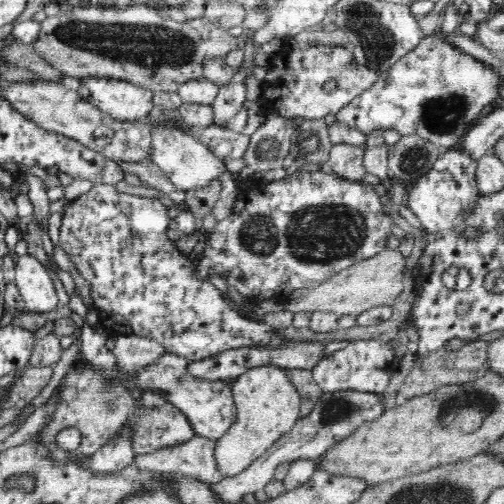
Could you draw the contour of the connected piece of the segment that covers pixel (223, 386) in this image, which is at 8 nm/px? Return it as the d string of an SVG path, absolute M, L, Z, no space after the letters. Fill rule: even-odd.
M167 352L160 356L158 362L152 362L150 366L136 370L136 376L132 376L129 382L133 382L136 388L143 391L162 392L167 403L176 406L176 409L188 418L196 436L218 441L236 423L237 409L230 382L194 378L188 374L187 366L188 362L184 356Z

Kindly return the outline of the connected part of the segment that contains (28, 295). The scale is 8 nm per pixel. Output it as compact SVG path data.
M31 254L20 256L15 265L15 282L23 298L25 310L48 314L58 304L54 283L46 267Z

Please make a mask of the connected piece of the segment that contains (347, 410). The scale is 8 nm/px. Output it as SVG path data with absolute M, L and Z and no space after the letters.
M341 391L324 393L315 403L314 409L305 418L300 418L288 433L285 433L274 445L252 465L232 478L224 478L210 487L222 497L224 503L241 503L245 494L264 490L264 486L273 479L280 464L294 463L296 460L316 460L324 455L334 444L349 438L362 424L373 422L385 412L383 396L370 392Z

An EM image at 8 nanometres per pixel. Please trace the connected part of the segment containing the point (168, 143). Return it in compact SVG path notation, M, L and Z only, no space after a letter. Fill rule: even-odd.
M152 126L151 160L161 168L176 188L183 191L204 188L227 172L225 160L218 158L204 143L183 130L167 126Z

